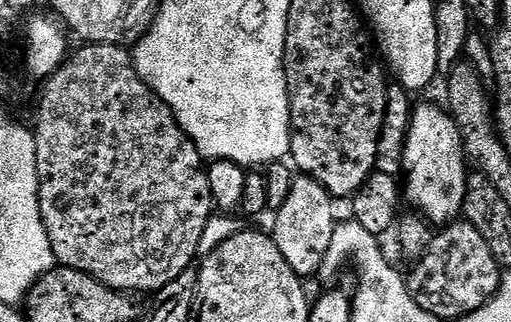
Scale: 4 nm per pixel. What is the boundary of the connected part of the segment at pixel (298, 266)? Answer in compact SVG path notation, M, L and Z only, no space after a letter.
M298 175L292 183L292 191L288 191L284 207L276 210L278 222L272 228L272 236L276 247L280 247L280 255L288 259L288 267L292 267L298 277L309 279L313 273L317 274L321 270L328 255L328 247L332 247L336 224L334 205L335 198L320 183L316 183L316 179Z

